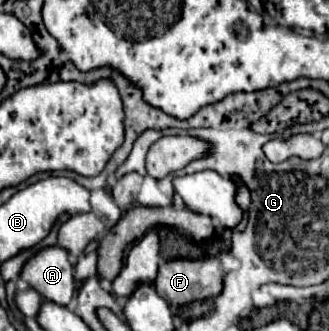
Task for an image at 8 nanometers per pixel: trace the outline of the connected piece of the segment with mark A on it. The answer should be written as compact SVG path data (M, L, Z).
M53 246L41 250L37 256L33 256L23 272L21 278L31 284L45 300L69 306L75 294L75 282L73 282L73 264L69 262L67 250Z

